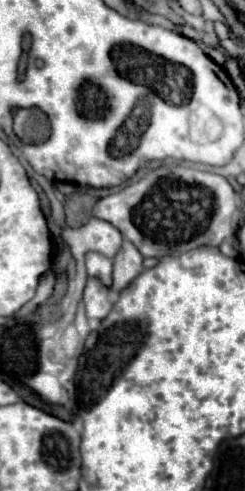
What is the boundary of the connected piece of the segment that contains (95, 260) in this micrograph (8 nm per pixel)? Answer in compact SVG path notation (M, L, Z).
M87 252L85 262L87 262L87 274L93 276L93 278L99 278L109 288L111 286L113 262L107 256L99 254L99 252Z

